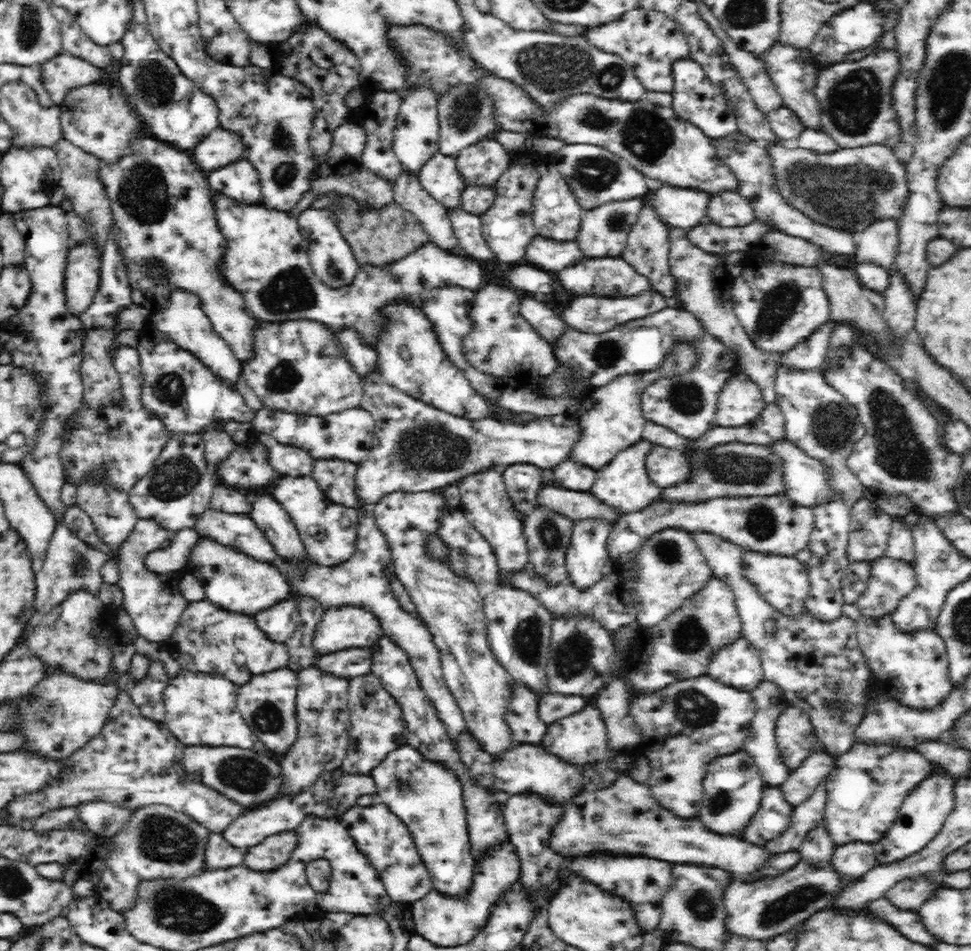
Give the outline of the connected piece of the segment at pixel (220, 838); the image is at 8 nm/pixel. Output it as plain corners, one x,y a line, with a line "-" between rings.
211,831
209,843
205,850
207,868
230,868
244,863
247,847
242,848
226,840
223,832

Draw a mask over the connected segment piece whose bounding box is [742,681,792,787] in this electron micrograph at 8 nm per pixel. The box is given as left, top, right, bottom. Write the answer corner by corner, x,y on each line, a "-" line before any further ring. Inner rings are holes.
760,681
758,686
754,688
754,690
751,690
751,693
756,699
758,708
754,718
751,720
750,734
746,736
742,749
754,759
754,762
758,767
758,772
767,786
779,787
782,783
785,783
788,780
792,768
785,764
784,759
780,754
780,749
776,744
773,731
774,720
776,720
776,716
778,716
784,708
787,708
790,703
785,697
784,692
778,689
778,687
770,681

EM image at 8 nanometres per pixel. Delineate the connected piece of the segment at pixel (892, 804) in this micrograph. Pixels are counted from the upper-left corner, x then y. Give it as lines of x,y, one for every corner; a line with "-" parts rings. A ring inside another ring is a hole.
856,743
849,751
839,754
833,771
823,782
826,789
823,820
834,842
837,845
850,840
880,843
897,819
904,799
933,768
934,764
923,752
892,745

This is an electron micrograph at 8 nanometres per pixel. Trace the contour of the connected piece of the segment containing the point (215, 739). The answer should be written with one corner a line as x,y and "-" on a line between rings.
181,668
174,678
168,678
164,692
164,720
171,734
190,746
239,746
266,750
265,744
254,734
238,710
239,685
228,680
220,672
196,672
192,668

